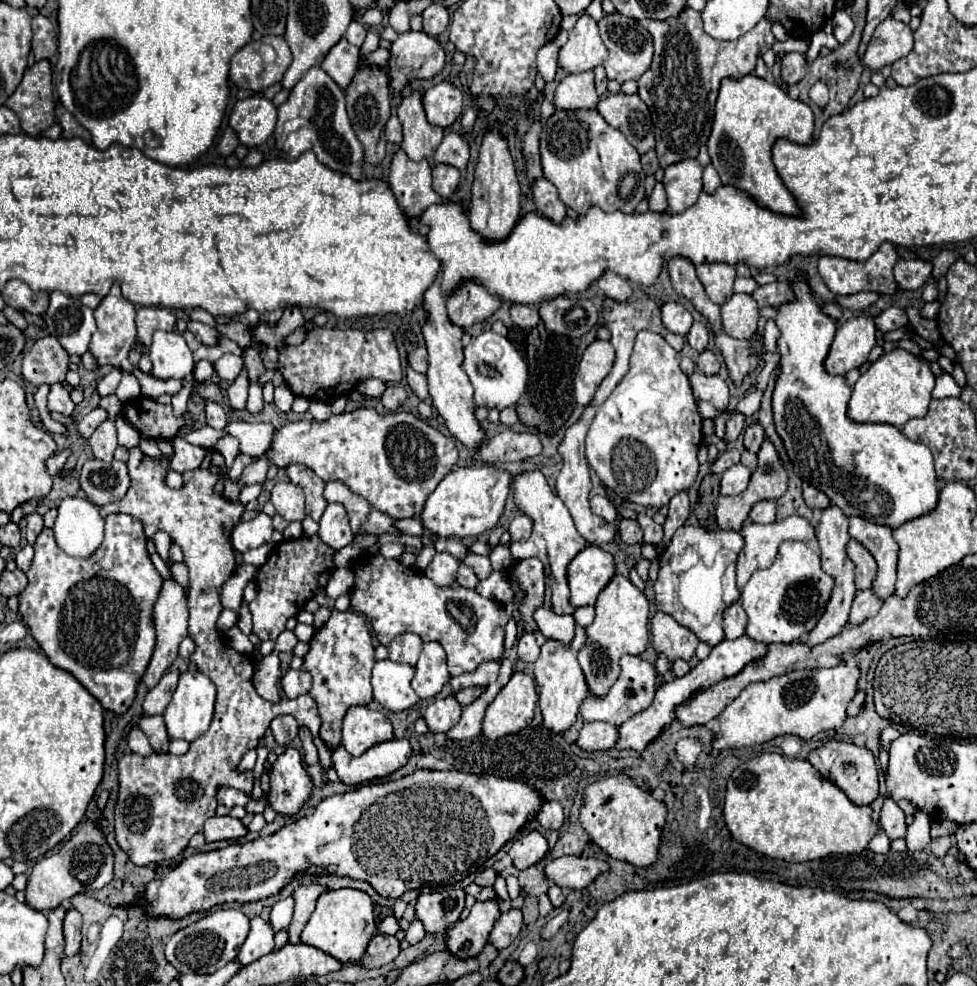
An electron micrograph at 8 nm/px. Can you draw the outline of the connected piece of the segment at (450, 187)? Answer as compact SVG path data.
M438 165L432 171L432 187L442 199L450 199L460 183L460 171L450 165Z

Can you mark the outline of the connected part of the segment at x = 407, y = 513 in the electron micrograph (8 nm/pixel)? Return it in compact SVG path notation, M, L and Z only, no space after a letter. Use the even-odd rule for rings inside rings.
M356 409L352 413L340 413L332 415L330 419L318 423L318 421L296 421L286 423L278 433L274 435L270 449L254 459L254 463L246 465L242 471L242 485L252 483L264 483L266 473L270 465L276 467L288 467L290 463L302 463L316 471L316 475L324 481L342 481L350 491L362 495L370 501L376 509L382 513L394 517L394 519L406 519L406 517L418 517L422 513L422 507L428 499L428 495L434 491L434 487L450 473L450 469L456 465L458 451L450 437L442 435L438 429L424 423L420 417L414 417L412 413L398 411L388 415L378 415L374 409ZM392 431L392 449L388 445L388 435Z

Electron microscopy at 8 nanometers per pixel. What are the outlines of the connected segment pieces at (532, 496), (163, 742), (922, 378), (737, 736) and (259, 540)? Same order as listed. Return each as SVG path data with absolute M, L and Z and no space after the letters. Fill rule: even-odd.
M540 471L522 473L522 475L514 477L512 489L514 489L516 507L522 509L534 521L534 529L532 529L530 539L526 543L512 543L510 545L512 557L518 561L528 559L528 557L540 559L544 563L546 575L550 577L550 583L552 583L552 609L554 609L554 613L558 613L558 615L570 613L572 615L572 613L576 613L576 607L570 605L570 589L566 583L566 567L570 565L570 559L574 559L574 555L578 555L578 551L582 551L586 547L586 541L576 531L570 511L556 497L556 493L548 487L548 483Z
M142 715L138 725L146 733L154 751L168 751L170 737L166 733L166 725L164 725L164 719L160 715Z
M904 349L884 353L876 363L860 375L852 387L852 399L848 403L848 417L858 423L890 423L902 427L912 417L922 417L928 411L936 377L930 363Z
M840 661L828 669L800 669L764 683L748 685L720 715L720 733L714 739L714 753L760 745L780 735L812 739L820 731L838 729L846 719L846 707L858 691L860 667Z
M260 513L256 519L236 525L236 529L232 531L232 545L238 553L246 553L264 543L270 543L272 531L272 519L266 513Z

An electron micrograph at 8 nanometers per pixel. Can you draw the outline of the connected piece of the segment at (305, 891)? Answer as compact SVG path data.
M310 883L310 885L300 885L296 887L294 891L294 901L296 901L296 907L294 907L294 917L292 917L292 923L288 927L288 933L290 933L290 943L300 943L300 933L306 925L306 921L310 919L314 907L316 907L316 901L322 893L326 893L328 887L326 885L318 885L318 883Z

